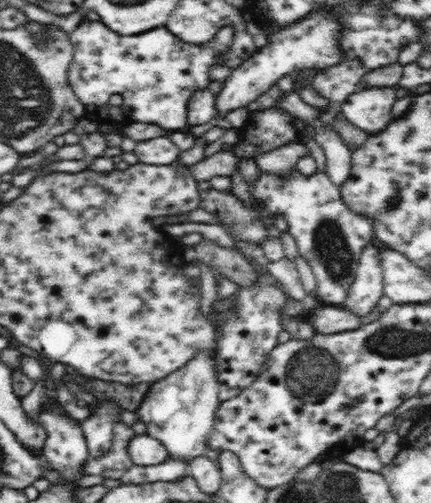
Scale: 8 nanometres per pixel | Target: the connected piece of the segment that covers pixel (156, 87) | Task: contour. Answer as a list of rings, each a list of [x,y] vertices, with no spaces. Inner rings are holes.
[[[84,19],[77,29],[69,34],[74,57],[68,68],[68,83],[76,98],[83,104],[85,115],[95,122],[117,126],[126,126],[134,122],[153,124],[161,127],[168,135],[188,125],[188,103],[192,94],[209,86],[209,68],[217,65],[220,57],[229,51],[233,36],[234,29],[227,26],[219,30],[213,42],[193,44],[182,42],[167,27],[155,27],[154,30],[139,35],[119,35],[101,21],[91,22]],[[113,94],[123,97],[123,106],[120,108],[109,105],[109,98]]]

